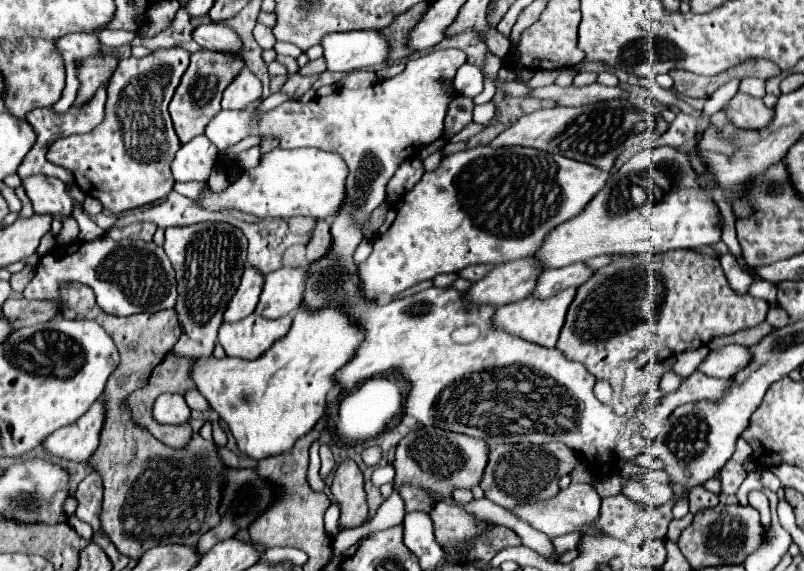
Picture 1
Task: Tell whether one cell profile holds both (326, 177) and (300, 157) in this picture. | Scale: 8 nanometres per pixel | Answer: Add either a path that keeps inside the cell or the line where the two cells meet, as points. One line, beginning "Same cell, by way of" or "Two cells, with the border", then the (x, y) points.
Same cell, by way of (317, 175)

